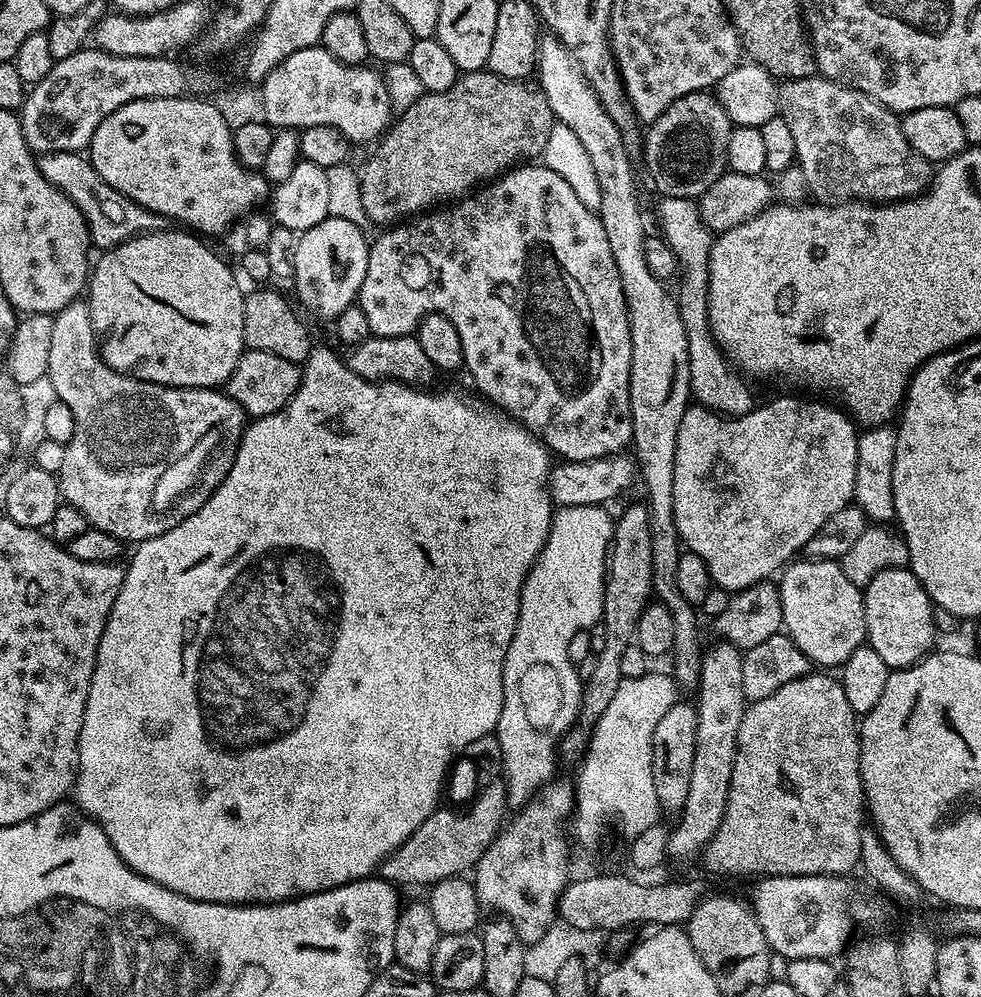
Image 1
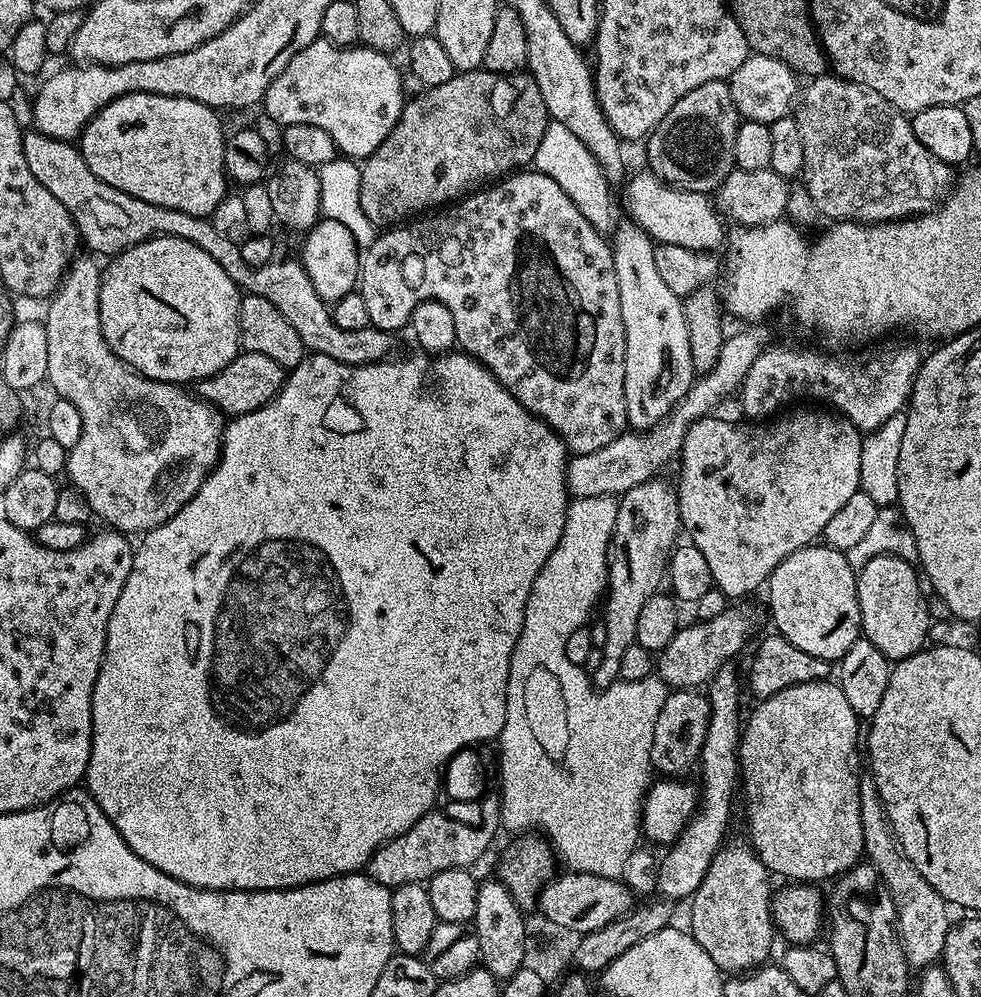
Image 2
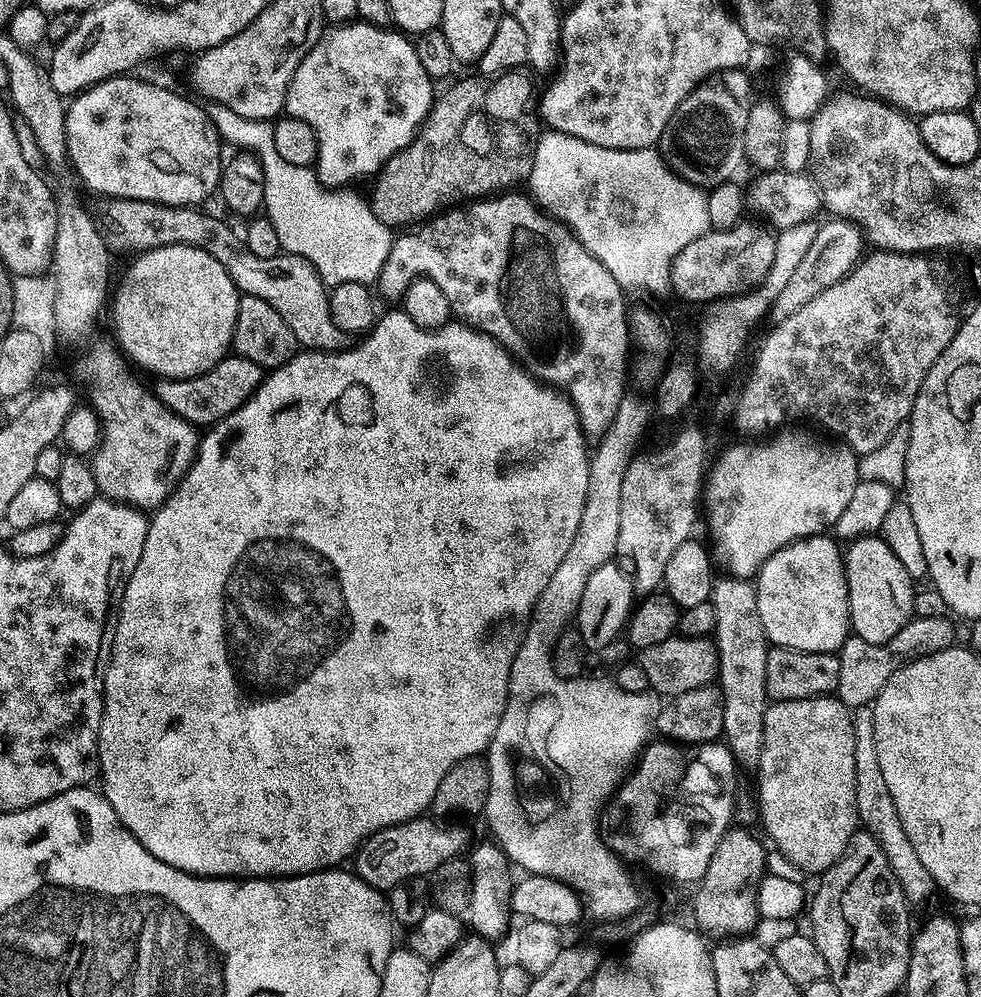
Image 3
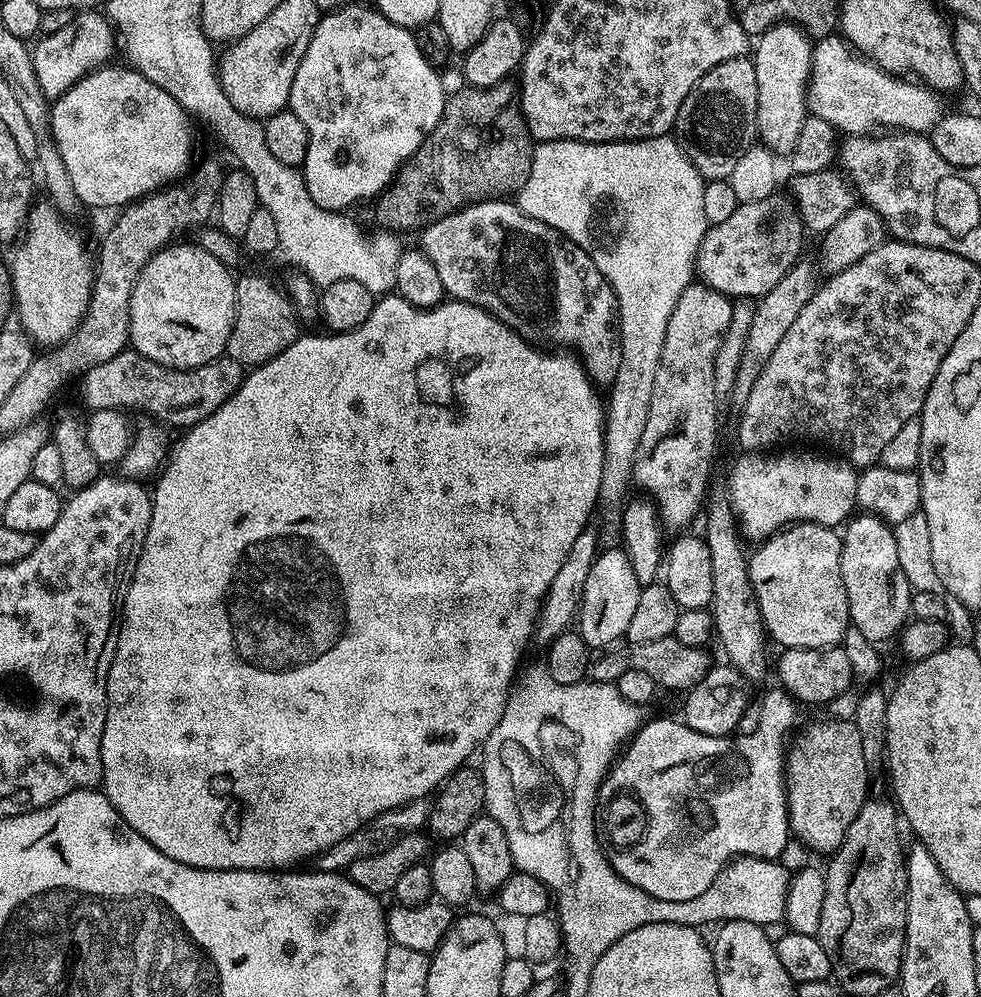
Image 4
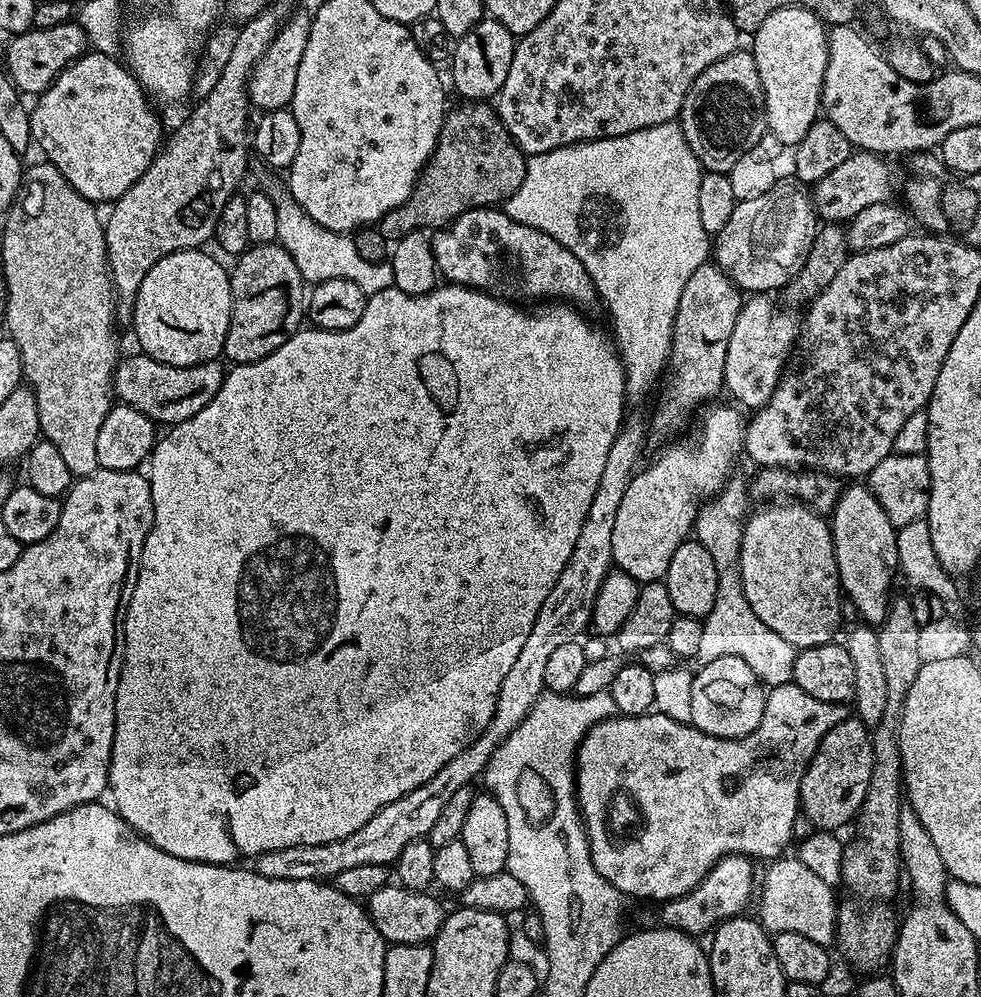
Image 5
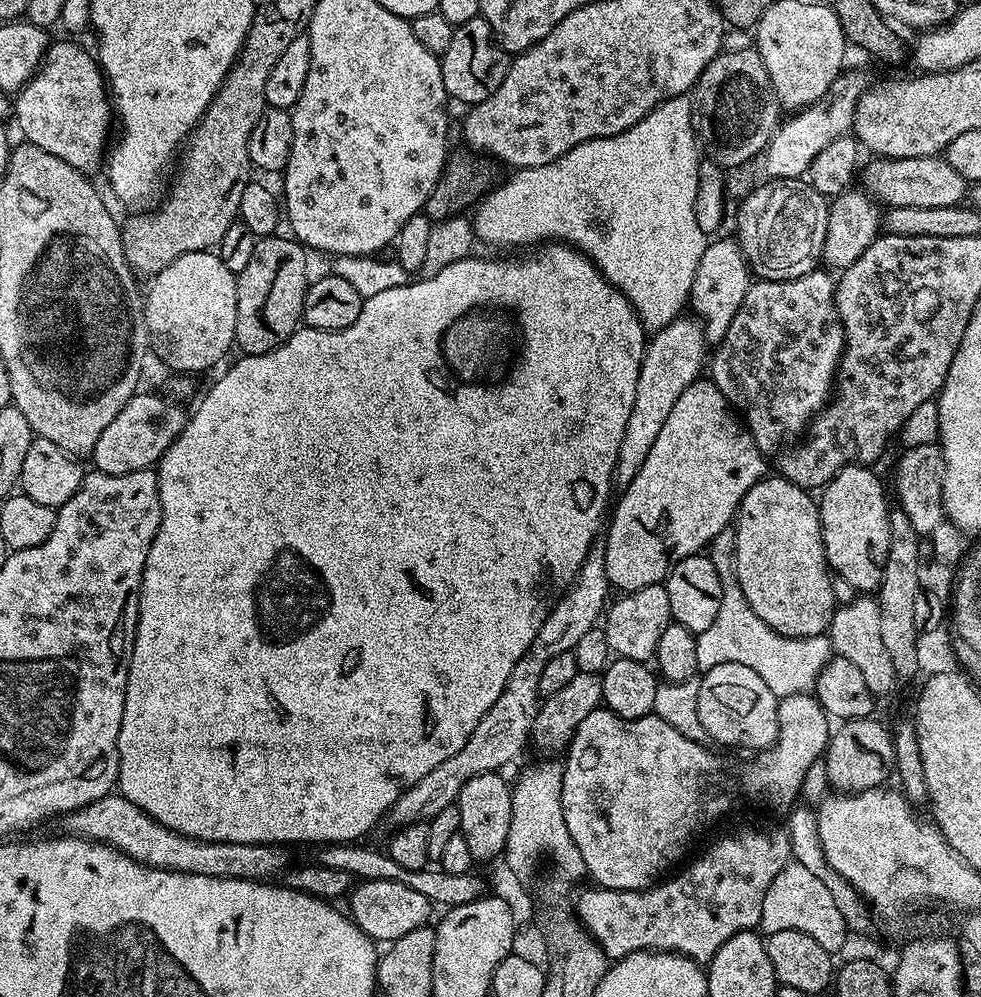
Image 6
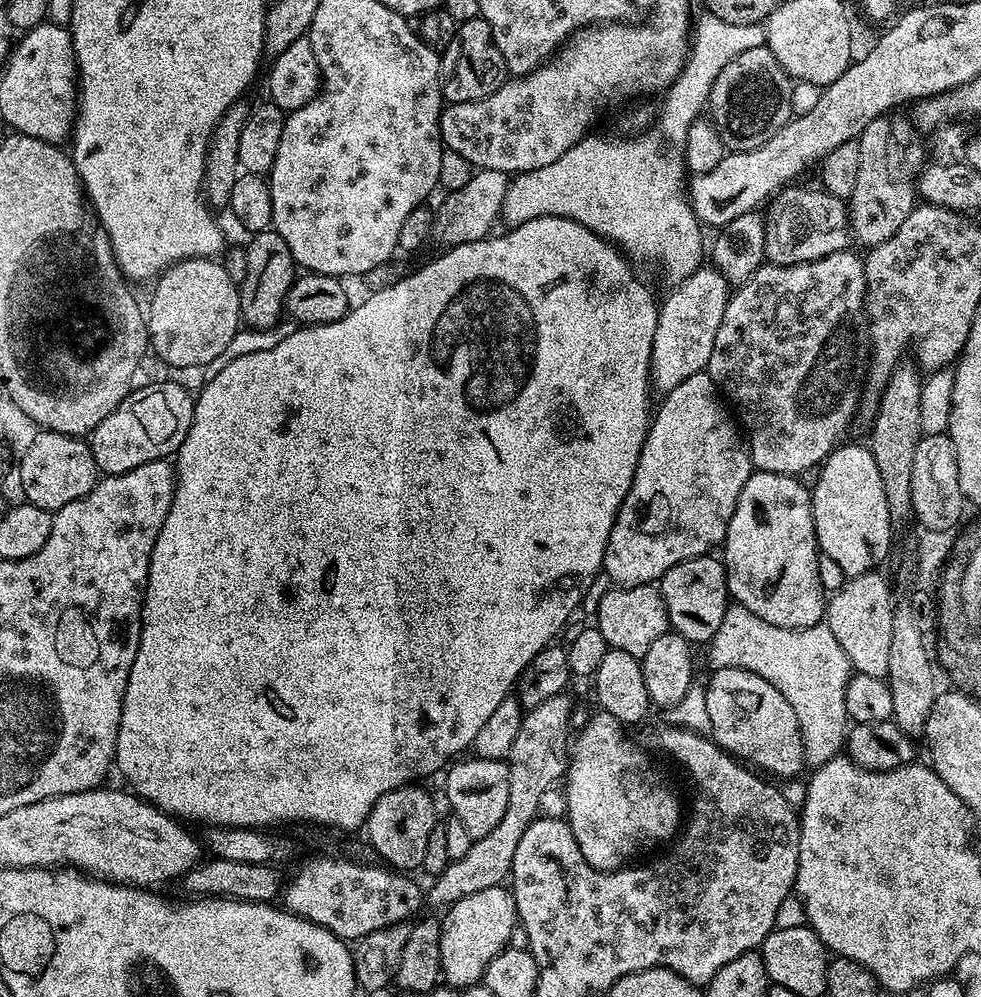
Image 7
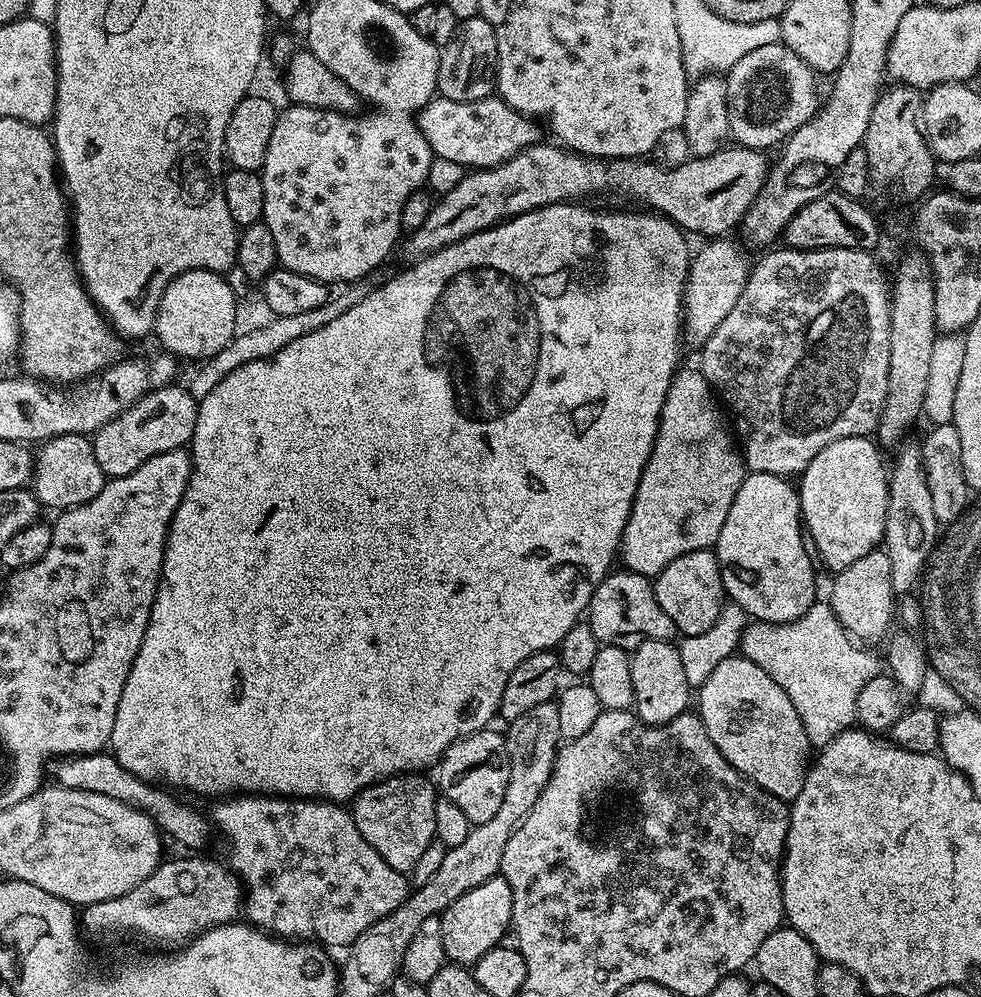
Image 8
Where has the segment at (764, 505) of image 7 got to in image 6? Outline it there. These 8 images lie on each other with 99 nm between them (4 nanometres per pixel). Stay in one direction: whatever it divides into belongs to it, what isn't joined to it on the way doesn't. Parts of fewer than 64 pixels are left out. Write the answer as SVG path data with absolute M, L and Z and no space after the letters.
M779 474L769 475L747 492L736 511L736 577L746 594L746 602L778 634L783 636L823 636L828 631L838 607L836 592L832 589L833 573L824 553L820 509L805 489Z

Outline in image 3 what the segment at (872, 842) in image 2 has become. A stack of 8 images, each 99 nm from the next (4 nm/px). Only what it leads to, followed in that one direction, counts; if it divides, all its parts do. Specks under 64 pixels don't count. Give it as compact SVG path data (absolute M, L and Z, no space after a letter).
M871 707L857 708L852 712L854 726L854 798L856 799L856 814L863 831L870 835L882 846L882 854L886 854L886 862L890 862L890 870L894 870L894 878L898 878L898 886L902 886L902 894L909 905L924 904L931 898L932 892L937 891L934 878L930 878L930 870L918 858L910 838L906 838L906 830L902 826L902 818L898 818L898 810L894 806L894 798L886 781L882 778L882 769L878 762L878 750L874 750L874 714Z

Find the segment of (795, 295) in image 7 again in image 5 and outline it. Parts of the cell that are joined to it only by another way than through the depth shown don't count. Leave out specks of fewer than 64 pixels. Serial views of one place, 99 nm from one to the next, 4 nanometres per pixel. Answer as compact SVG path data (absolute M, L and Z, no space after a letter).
M752 294L741 303L734 331L730 334L730 346L726 346L724 388L737 400L733 400L737 405L748 410L762 407L780 385L786 372L784 363L798 344L801 325L797 317L795 320L790 313L776 308L772 298L768 294Z

